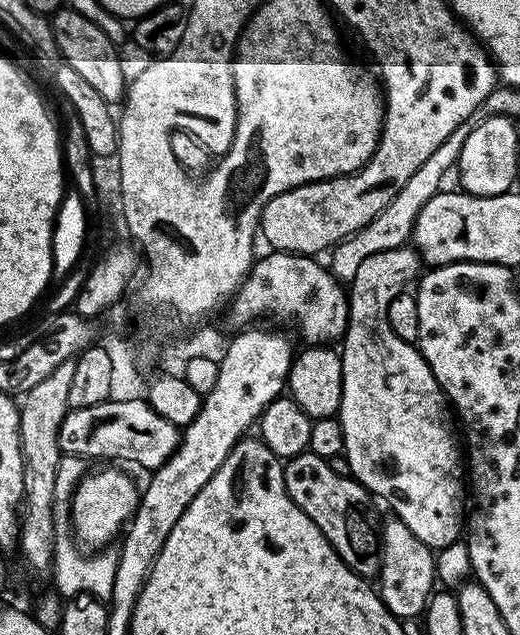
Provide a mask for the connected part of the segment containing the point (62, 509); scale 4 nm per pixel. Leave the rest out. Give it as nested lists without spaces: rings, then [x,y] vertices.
[[[62,455],[59,462],[59,474],[55,474],[55,503],[53,504],[53,518],[57,541],[53,543],[53,567],[51,577],[53,584],[62,597],[72,598],[87,594],[94,599],[107,602],[111,598],[111,586],[115,583],[115,566],[117,565],[117,552],[113,550],[97,550],[89,557],[79,547],[71,532],[71,504],[73,491],[77,483],[87,475],[86,461],[79,456]]]

